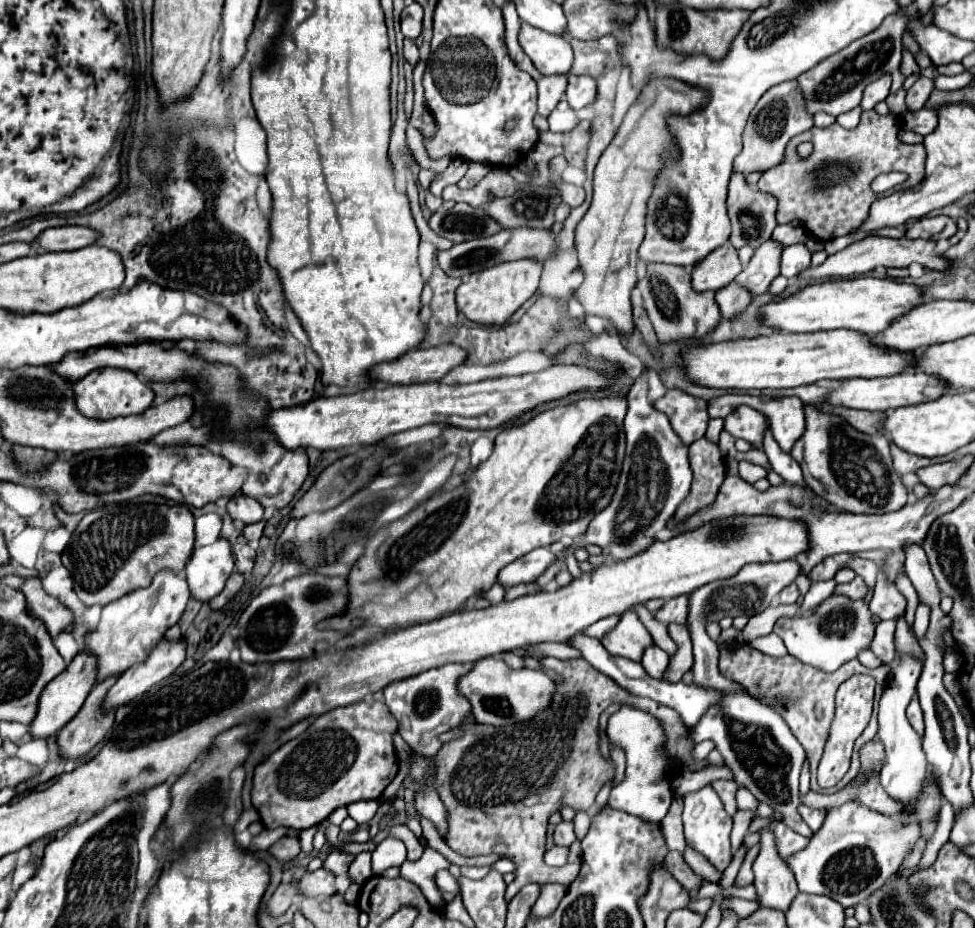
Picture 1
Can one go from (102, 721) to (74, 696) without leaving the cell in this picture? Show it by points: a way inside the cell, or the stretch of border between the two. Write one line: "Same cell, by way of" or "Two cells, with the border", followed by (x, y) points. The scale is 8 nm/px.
Two cells, with the border (57, 735), (80, 711), (88, 694), (90, 694), (92, 688), (98, 682)

